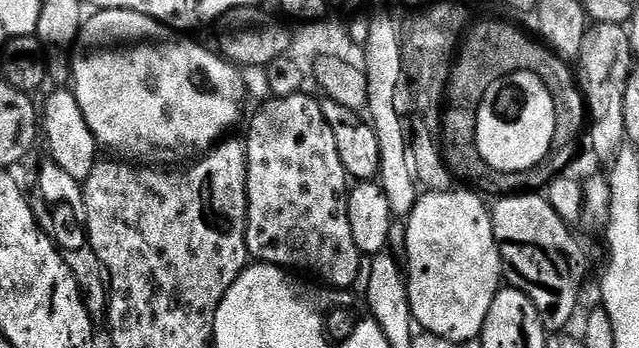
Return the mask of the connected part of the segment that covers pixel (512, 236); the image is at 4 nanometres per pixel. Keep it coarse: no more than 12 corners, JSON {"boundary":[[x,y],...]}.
{"boundary":[[536,192],[490,213],[507,285],[567,331],[588,270]]}

